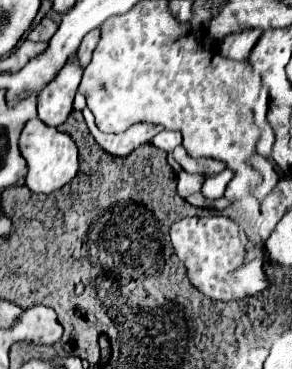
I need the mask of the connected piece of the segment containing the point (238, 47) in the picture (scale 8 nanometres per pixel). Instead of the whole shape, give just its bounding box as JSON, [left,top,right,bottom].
[219,31,261,61]

